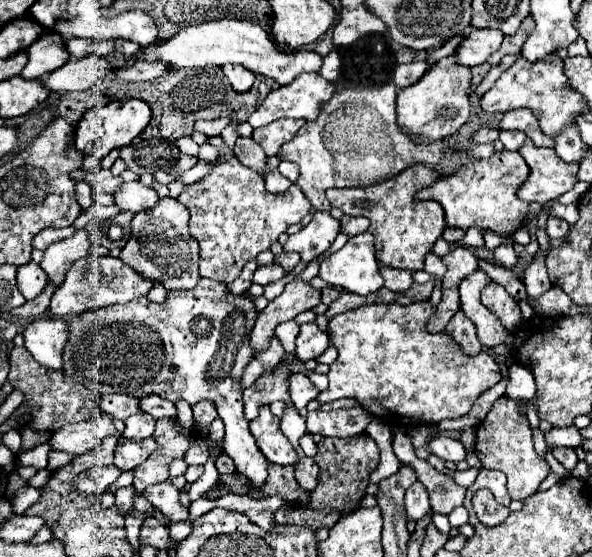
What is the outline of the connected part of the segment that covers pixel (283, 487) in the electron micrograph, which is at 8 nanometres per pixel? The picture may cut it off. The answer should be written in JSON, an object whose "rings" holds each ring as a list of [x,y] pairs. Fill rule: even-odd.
{"rings":[[[270,464],[270,476],[266,480],[266,488],[262,488],[266,496],[282,494],[290,504],[306,504],[306,496],[298,492],[298,484],[294,480],[294,468]]]}

